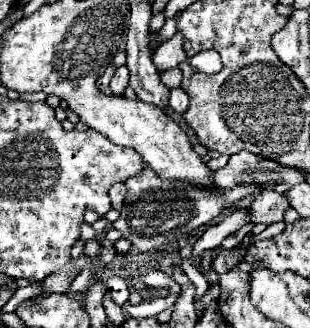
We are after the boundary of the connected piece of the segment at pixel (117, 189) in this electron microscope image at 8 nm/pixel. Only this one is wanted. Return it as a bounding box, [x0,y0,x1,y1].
[108,182,126,210]

